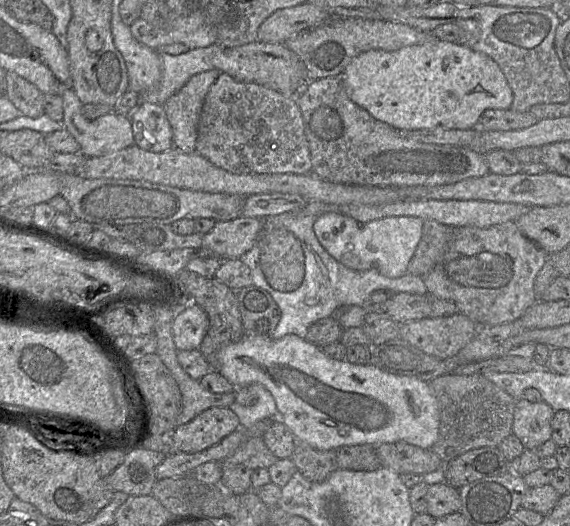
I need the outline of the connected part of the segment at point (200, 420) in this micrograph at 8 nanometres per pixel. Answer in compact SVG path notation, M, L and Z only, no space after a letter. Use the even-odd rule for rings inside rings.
M228 407L209 408L169 435L173 451L197 453L206 450L240 428L238 416Z

